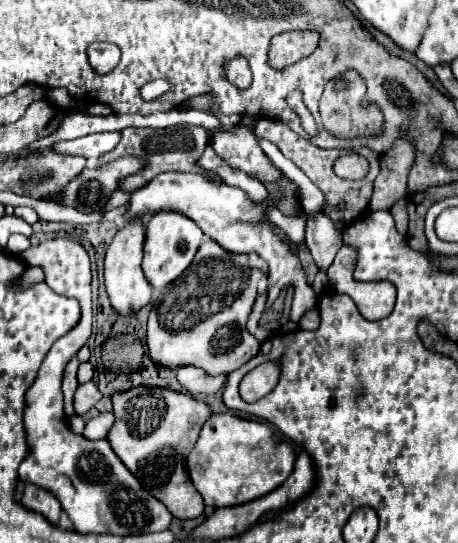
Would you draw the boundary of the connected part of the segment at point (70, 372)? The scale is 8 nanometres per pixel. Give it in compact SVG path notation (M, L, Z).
M72 357L68 361L68 365L64 367L64 379L62 379L62 393L64 393L64 411L66 415L74 415L74 409L72 409L72 397L74 397L74 391L78 387L78 381L76 381L76 371L78 371L78 357Z

